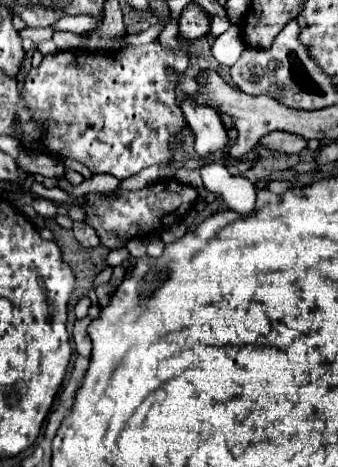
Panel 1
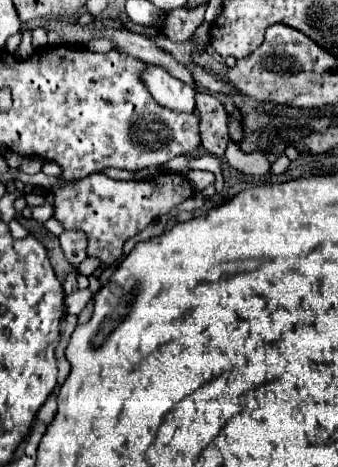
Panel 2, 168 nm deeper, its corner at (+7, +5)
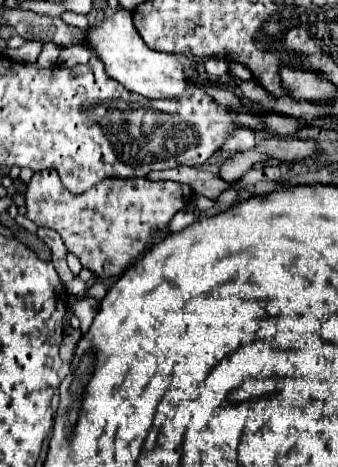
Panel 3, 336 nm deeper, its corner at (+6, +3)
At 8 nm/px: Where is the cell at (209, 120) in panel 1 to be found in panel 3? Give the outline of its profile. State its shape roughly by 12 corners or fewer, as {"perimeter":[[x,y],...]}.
{"perimeter":[[128,10],[86,34],[110,78],[146,98],[178,98],[176,56],[150,50]]}

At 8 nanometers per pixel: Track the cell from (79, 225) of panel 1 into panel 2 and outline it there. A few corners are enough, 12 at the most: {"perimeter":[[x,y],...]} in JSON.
{"perimeter":[[67,230],[59,236],[65,258],[79,266],[87,258],[83,232]]}

